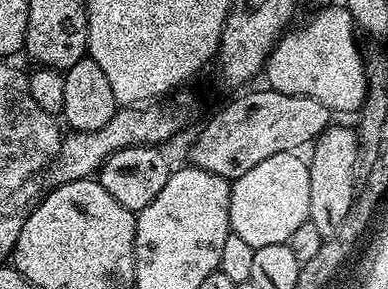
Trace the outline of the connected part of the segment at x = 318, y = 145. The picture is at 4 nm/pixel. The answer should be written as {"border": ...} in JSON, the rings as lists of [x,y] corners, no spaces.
{"border":[[[353,126],[325,127],[309,148],[310,192],[308,193],[308,222],[316,225],[316,230],[326,239],[336,232],[339,224],[352,208],[356,196],[354,178],[360,175],[358,162],[358,133]]]}

